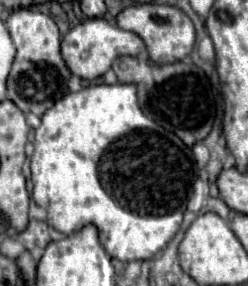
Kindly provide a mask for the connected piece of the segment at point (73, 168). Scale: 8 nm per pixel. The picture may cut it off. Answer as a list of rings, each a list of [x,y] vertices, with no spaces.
[[[94,84],[94,86],[82,88],[80,92],[72,92],[72,94],[66,94],[64,98],[60,98],[42,116],[42,124],[34,132],[34,154],[30,158],[30,168],[32,168],[32,184],[34,184],[32,200],[48,212],[48,226],[52,226],[54,230],[68,236],[68,234],[74,234],[88,224],[94,224],[100,232],[100,242],[106,248],[108,256],[112,256],[120,262],[146,260],[146,258],[154,256],[158,250],[162,250],[174,238],[174,234],[178,232],[178,228],[182,224],[182,214],[186,210],[190,186],[192,186],[192,180],[194,180],[194,158],[192,158],[190,148],[184,146],[184,142],[176,134],[166,132],[154,120],[144,116],[144,112],[138,106],[138,100],[136,100],[136,84],[114,84],[114,86]]]

